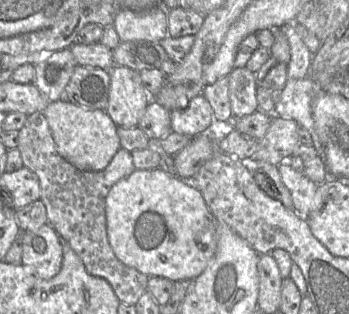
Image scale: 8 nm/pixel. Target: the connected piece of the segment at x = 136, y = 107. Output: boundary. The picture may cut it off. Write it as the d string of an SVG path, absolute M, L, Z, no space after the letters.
M118 65L108 70L110 87L105 112L117 127L137 127L152 97L145 90L138 71Z

